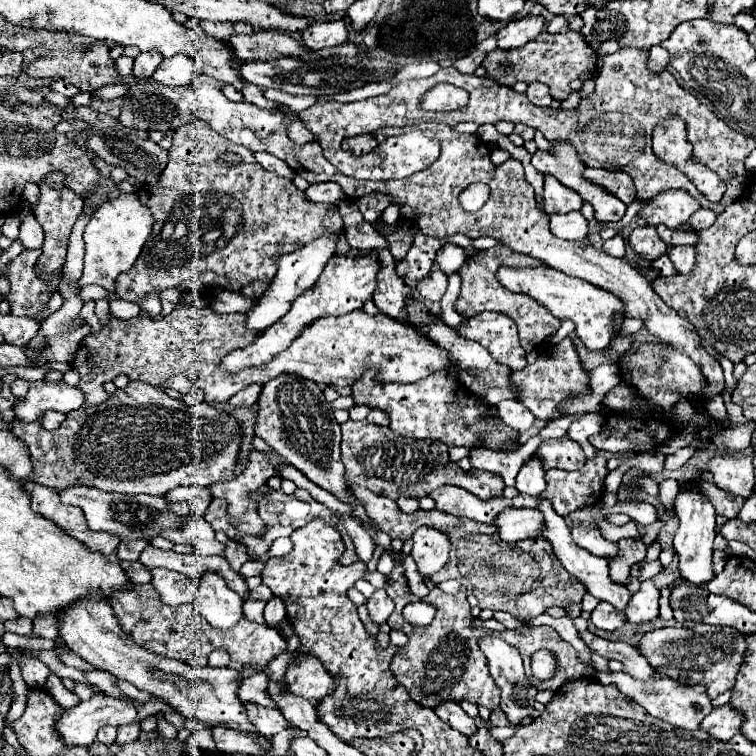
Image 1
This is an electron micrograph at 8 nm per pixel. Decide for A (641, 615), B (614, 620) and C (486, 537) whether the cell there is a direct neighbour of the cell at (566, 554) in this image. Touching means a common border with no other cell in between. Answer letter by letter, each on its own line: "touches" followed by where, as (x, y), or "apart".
A: touches (627, 604)
B: touches (613, 607)
C: touches (561, 564)

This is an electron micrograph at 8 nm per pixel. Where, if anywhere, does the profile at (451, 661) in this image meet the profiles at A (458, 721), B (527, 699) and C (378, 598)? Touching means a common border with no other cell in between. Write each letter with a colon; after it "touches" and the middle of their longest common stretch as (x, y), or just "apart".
A: touches (446, 700)
B: touches (488, 670)
C: touches (392, 602)

